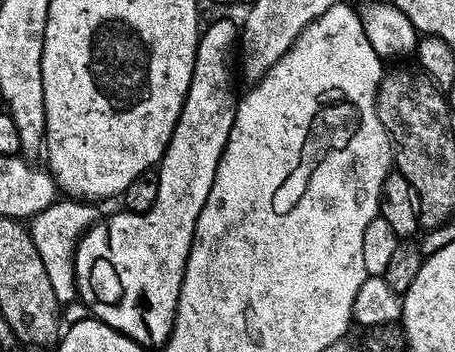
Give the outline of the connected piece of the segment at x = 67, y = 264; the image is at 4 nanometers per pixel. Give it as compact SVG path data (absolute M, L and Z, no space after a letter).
M60 198L30 220L29 228L33 244L40 255L40 260L47 269L48 280L56 294L59 305L66 305L77 299L75 284L74 252L82 235L97 221L102 214L92 202L79 199Z

